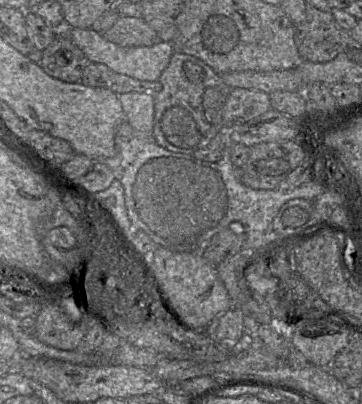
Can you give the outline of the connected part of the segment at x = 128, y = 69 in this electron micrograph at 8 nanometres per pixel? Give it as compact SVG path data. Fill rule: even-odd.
M91 28L68 29L67 35L82 50L89 62L103 64L114 73L127 75L139 81L159 81L174 53L172 43L164 41L159 41L153 46L121 47L107 41L100 33Z

